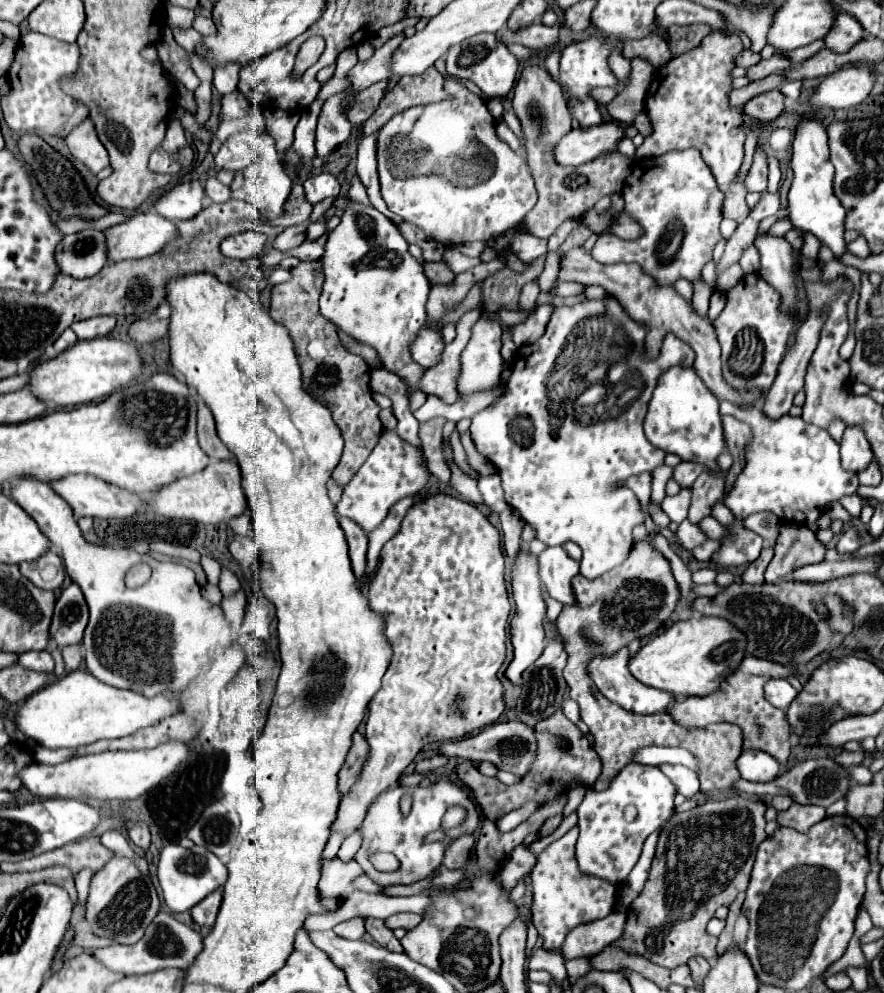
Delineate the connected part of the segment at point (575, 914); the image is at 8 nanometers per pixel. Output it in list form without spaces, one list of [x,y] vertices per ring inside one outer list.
[[[578,827],[570,829],[564,837],[548,845],[534,865],[532,877],[532,923],[538,935],[544,937],[546,951],[558,951],[572,927],[578,927],[584,921],[602,919],[610,915],[616,905],[616,887],[612,883],[604,883],[604,879],[596,879],[594,875],[584,875],[576,863],[574,845],[578,839]]]

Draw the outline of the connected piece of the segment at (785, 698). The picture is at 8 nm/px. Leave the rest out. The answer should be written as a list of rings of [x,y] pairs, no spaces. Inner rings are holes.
[[[772,679],[764,685],[764,695],[774,707],[786,709],[794,701],[798,691],[786,679]]]

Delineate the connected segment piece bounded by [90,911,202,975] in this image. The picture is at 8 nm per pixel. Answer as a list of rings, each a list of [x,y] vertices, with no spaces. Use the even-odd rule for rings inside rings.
[[[158,913],[154,921],[148,925],[146,935],[134,943],[134,945],[108,945],[100,949],[92,949],[92,957],[96,957],[104,967],[110,971],[122,973],[122,975],[144,975],[144,973],[154,973],[164,967],[178,967],[184,969],[188,967],[196,955],[202,951],[202,935],[198,935],[194,929],[186,927],[184,923],[176,921],[168,913]]]

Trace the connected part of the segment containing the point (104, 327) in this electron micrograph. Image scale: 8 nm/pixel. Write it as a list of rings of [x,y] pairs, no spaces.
[[[100,315],[100,317],[90,317],[84,321],[76,321],[70,325],[70,329],[78,335],[78,339],[94,339],[94,337],[104,337],[114,329],[116,317],[114,315]]]

